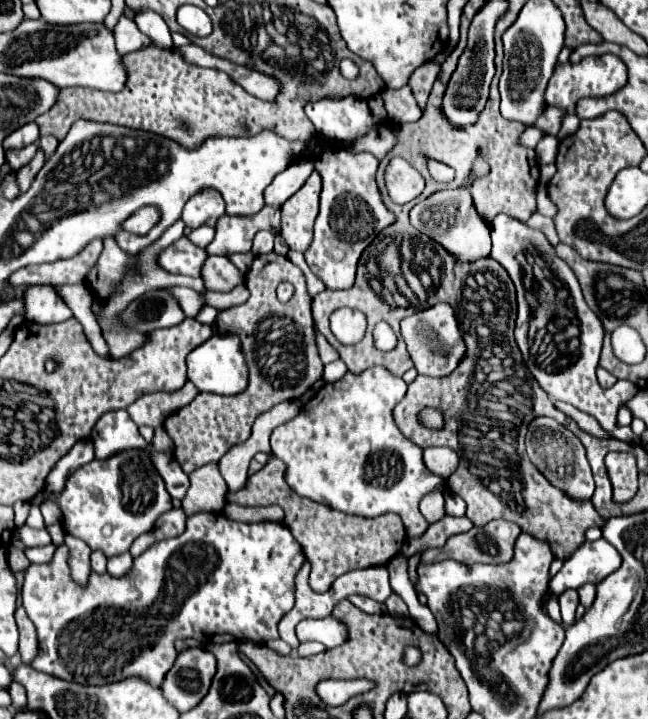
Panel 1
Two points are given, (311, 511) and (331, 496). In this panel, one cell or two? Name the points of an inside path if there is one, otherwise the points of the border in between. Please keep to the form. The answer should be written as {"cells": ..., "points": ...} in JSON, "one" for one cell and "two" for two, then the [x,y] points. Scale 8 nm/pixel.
{"cells":"two","points":[[285,463],[287,484],[299,496],[310,498],[319,504],[325,504],[325,506],[345,514],[365,518],[376,518],[383,514]]}

